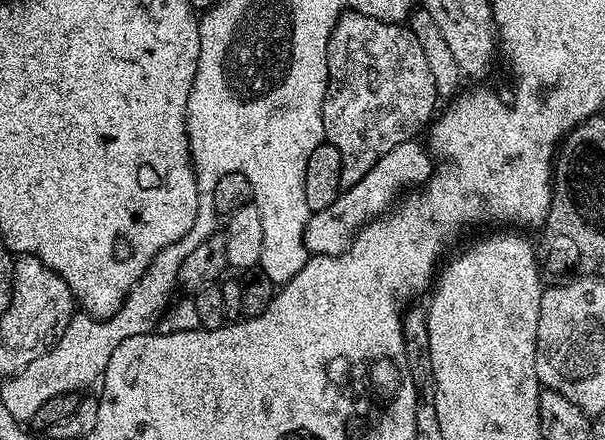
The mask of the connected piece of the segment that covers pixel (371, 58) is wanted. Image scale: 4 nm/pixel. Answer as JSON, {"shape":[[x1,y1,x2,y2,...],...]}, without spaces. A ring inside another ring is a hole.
{"shape":[[349,16,333,36,332,51,327,60,329,67,329,85,325,91,325,101,321,107,323,130,328,143,339,150,341,159,342,189,355,186,383,154,403,146,403,142,417,140,430,127,439,108,439,97,435,88,435,79,430,80,389,80,389,24,383,20,380,24,372,20]]}

